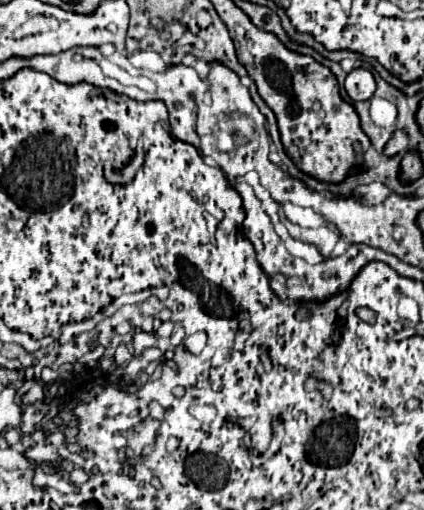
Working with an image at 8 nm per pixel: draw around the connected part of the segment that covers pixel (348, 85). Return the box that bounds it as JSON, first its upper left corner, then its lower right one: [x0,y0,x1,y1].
[345,68,375,100]

